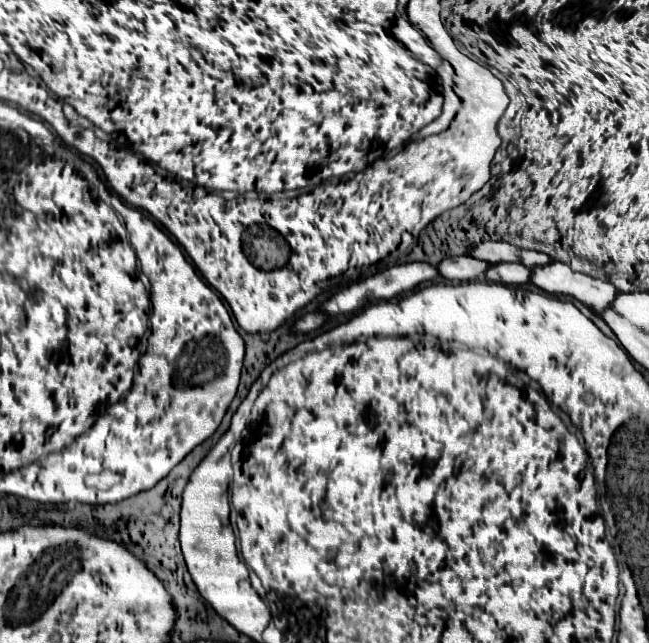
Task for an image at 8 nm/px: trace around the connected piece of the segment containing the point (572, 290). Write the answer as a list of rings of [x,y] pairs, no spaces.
[[[559,261],[549,263],[549,267],[533,267],[529,281],[547,293],[573,295],[595,313],[607,309],[617,295],[611,283],[593,279],[585,273],[575,273],[569,265]]]

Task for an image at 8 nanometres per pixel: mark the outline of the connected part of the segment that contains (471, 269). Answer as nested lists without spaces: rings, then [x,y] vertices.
[[[461,255],[461,257],[443,259],[437,265],[437,271],[439,271],[439,275],[443,275],[445,279],[451,279],[451,281],[473,281],[473,279],[483,277],[487,267],[489,267],[489,263],[485,263],[485,261],[471,259],[469,255]]]

